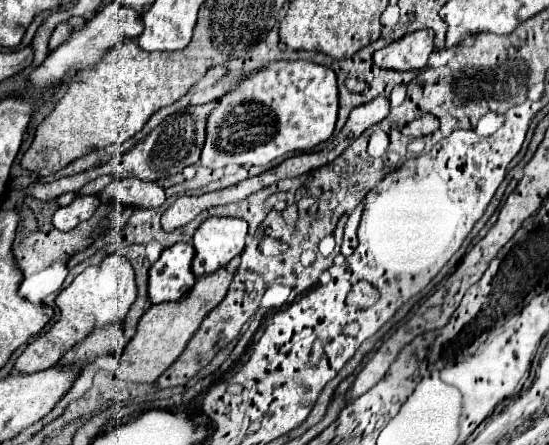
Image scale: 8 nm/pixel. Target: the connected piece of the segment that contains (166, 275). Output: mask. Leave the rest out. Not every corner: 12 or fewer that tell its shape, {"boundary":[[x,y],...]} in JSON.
{"boundary":[[192,244],[166,248],[150,266],[150,304],[176,302],[196,282]]}

